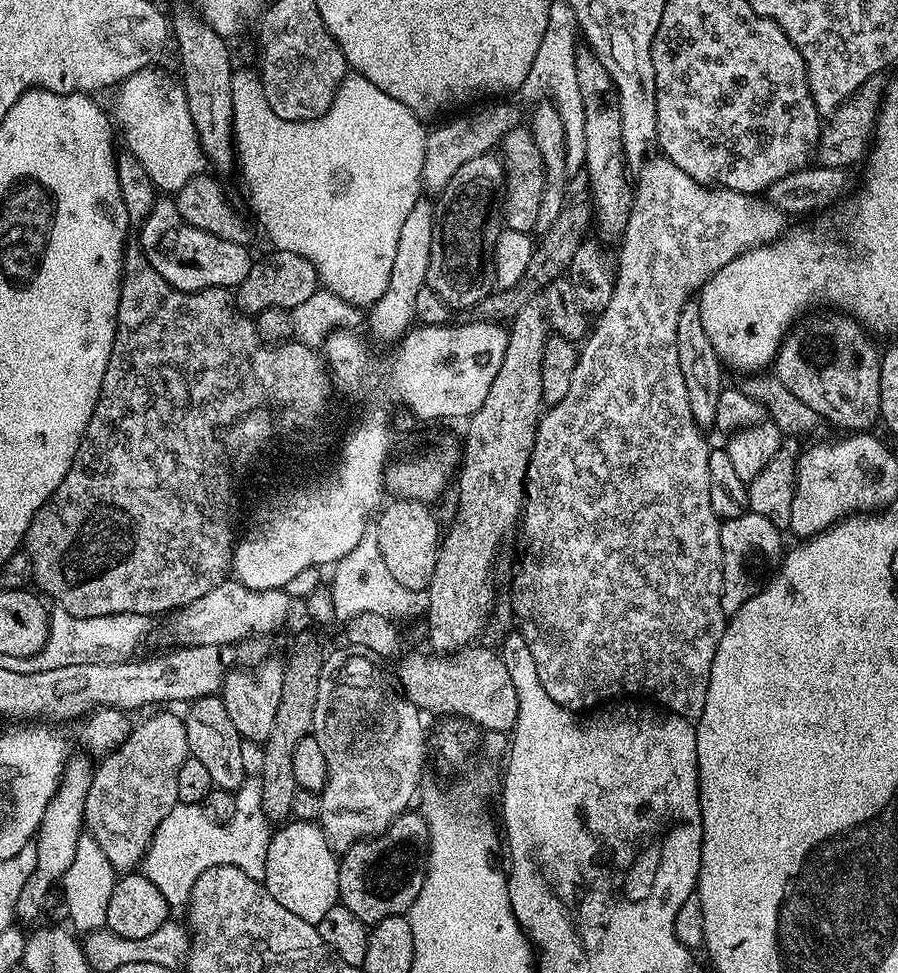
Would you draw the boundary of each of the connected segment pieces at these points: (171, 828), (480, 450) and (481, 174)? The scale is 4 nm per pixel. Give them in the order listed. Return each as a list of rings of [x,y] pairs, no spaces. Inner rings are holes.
[[[245,782],[234,795],[234,814],[223,822],[213,820],[199,804],[179,802],[173,803],[173,808],[159,817],[160,825],[144,852],[142,874],[154,882],[168,905],[187,905],[194,882],[198,882],[200,875],[211,868],[234,866],[255,880],[263,877],[264,855],[272,840],[273,829],[262,810],[262,790],[259,783]]]
[[[533,302],[518,310],[511,318],[507,325],[508,341],[506,342],[506,354],[502,358],[502,366],[498,366],[498,374],[494,374],[494,382],[490,382],[490,394],[486,394],[486,402],[482,402],[482,406],[478,406],[478,410],[467,417],[468,433],[464,436],[464,452],[462,448],[462,459],[458,464],[458,479],[456,484],[456,517],[452,520],[452,529],[448,533],[443,533],[442,539],[439,541],[439,552],[437,561],[434,562],[433,577],[427,586],[428,593],[428,610],[426,613],[426,621],[428,620],[428,640],[433,644],[435,651],[440,654],[449,652],[459,652],[461,648],[467,648],[475,645],[476,640],[480,636],[480,631],[488,624],[488,619],[492,616],[492,607],[496,604],[496,588],[492,585],[492,563],[496,560],[496,555],[500,552],[500,543],[504,540],[504,535],[508,531],[517,527],[520,514],[524,504],[524,486],[528,479],[528,462],[532,453],[534,438],[536,437],[536,428],[540,424],[542,415],[542,370],[544,369],[544,344],[550,335],[548,327],[548,319],[544,317],[543,307],[539,303]]]
[[[489,154],[487,156],[479,156],[478,158],[470,158],[470,162],[466,162],[466,166],[458,169],[458,174],[454,174],[454,178],[450,178],[450,182],[446,182],[444,189],[438,193],[434,200],[436,217],[434,218],[434,238],[430,242],[430,266],[428,267],[427,287],[434,290],[434,294],[438,294],[438,298],[442,298],[442,302],[448,304],[449,309],[465,310],[493,291],[495,281],[495,243],[498,242],[498,236],[502,229],[502,197],[504,195],[504,161],[499,155]]]

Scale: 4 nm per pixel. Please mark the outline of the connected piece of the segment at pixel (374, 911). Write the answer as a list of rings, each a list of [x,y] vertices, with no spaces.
[[[409,810],[394,818],[386,831],[350,846],[339,857],[339,903],[345,904],[366,925],[382,918],[405,915],[418,898],[428,868],[428,822]]]

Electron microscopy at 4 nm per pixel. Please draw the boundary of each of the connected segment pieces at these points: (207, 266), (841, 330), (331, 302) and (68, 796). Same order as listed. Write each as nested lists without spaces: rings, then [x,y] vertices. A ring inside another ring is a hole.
[[[157,199],[139,228],[138,243],[150,266],[154,266],[170,286],[183,292],[200,292],[204,288],[232,290],[248,277],[252,269],[254,260],[248,257],[249,249],[245,245],[226,242],[206,230],[185,224],[175,199]]]
[[[820,310],[817,316],[813,314],[805,315],[796,321],[788,330],[788,335],[780,341],[780,349],[776,351],[776,359],[774,361],[774,375],[782,382],[782,386],[786,386],[786,390],[792,391],[797,398],[802,398],[802,402],[806,402],[806,406],[810,406],[810,410],[814,410],[820,416],[821,421],[837,424],[838,427],[844,428],[840,430],[868,430],[872,423],[880,420],[880,357],[881,349],[872,345],[873,337],[869,335],[863,324],[851,314],[845,314],[839,310]]]
[[[240,70],[233,71],[232,138],[236,146],[235,159],[238,164],[240,160],[240,168],[244,171],[244,184],[248,187],[248,200],[252,203],[252,210],[266,230],[266,234],[272,242],[271,247],[275,251],[301,254],[302,257],[306,257],[315,266],[319,283],[331,291],[318,290],[314,294],[310,294],[310,298],[306,298],[306,302],[302,302],[302,306],[291,309],[294,336],[299,343],[320,346],[327,340],[330,333],[351,329],[353,327],[351,316],[356,312],[354,305],[369,307],[385,292],[386,285],[390,280],[391,267],[394,264],[399,231],[402,230],[403,223],[406,222],[406,217],[410,214],[412,207],[408,198],[400,198],[400,192],[398,192],[400,178],[402,178],[400,174],[406,170],[406,166],[414,166],[416,160],[421,160],[416,154],[418,152],[416,144],[420,144],[418,128],[422,124],[423,121],[408,107],[403,106],[402,102],[390,98],[390,94],[382,94],[382,90],[378,90],[378,86],[371,84],[366,77],[355,74],[344,77],[332,97],[331,106],[324,115],[306,120],[283,120],[278,114],[274,114],[274,110],[270,110],[264,97],[264,91],[260,89],[260,82],[255,71],[248,73],[240,72]]]
[[[82,760],[71,761],[64,769],[59,790],[51,799],[50,806],[43,814],[39,830],[34,837],[36,868],[31,870],[15,904],[15,917],[21,922],[32,922],[41,917],[44,900],[51,895],[51,888],[63,879],[77,854],[77,846],[84,832],[84,808],[86,794],[92,781],[92,768]]]

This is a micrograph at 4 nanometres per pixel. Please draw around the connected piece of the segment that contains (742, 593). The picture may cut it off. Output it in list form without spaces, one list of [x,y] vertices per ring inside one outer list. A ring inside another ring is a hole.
[[[751,510],[743,512],[738,518],[723,521],[720,526],[722,538],[722,590],[720,601],[725,617],[732,616],[754,594],[764,587],[766,581],[780,567],[786,551],[786,543],[781,529],[775,528],[770,518],[754,514]]]

